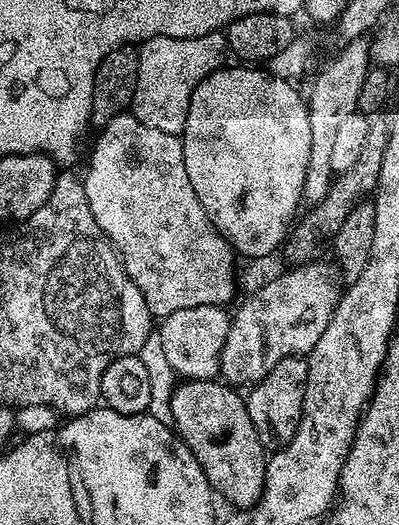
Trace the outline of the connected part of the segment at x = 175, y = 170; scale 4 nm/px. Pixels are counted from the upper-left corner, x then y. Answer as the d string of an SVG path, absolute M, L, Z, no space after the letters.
M126 111L100 126L93 154L89 157L89 170L83 176L87 203L95 223L113 242L114 249L125 264L125 274L139 287L154 318L163 319L175 311L187 307L208 305L228 306L233 292L239 289L239 281L233 278L235 250L220 231L211 223L191 179L187 179L187 167L183 163L183 147L180 136L167 131L155 131L147 123L139 123L132 112Z

